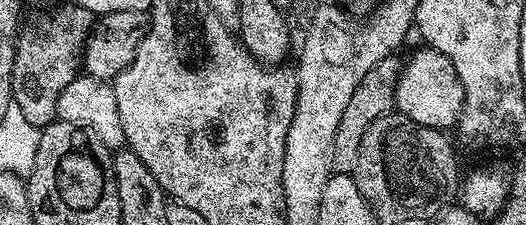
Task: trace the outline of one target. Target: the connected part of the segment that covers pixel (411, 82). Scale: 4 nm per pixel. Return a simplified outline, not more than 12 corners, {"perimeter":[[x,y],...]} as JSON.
{"perimeter":[[421,48],[405,59],[397,113],[449,131],[466,93],[452,60]]}

